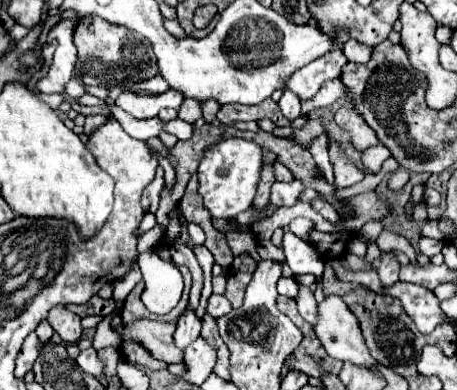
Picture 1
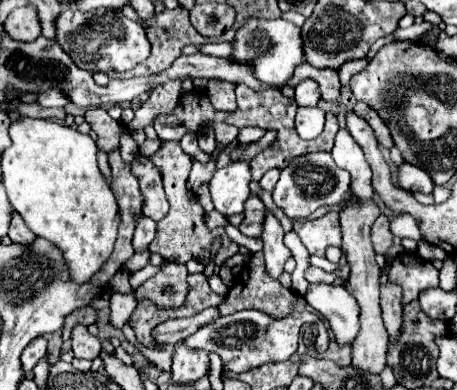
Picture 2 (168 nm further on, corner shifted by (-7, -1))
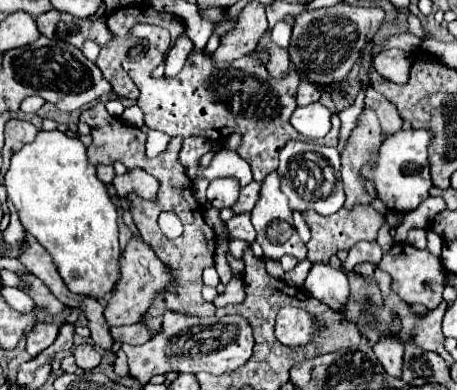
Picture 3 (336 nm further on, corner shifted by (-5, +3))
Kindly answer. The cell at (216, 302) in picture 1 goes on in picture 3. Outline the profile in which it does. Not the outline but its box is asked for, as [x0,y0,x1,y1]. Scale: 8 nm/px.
[110,322,162,344]

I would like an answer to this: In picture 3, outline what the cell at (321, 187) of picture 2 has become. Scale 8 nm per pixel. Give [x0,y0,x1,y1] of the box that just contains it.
[278,140,344,214]

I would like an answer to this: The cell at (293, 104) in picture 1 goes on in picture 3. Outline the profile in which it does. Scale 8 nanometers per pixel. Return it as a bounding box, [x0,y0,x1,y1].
[290,102,332,140]

